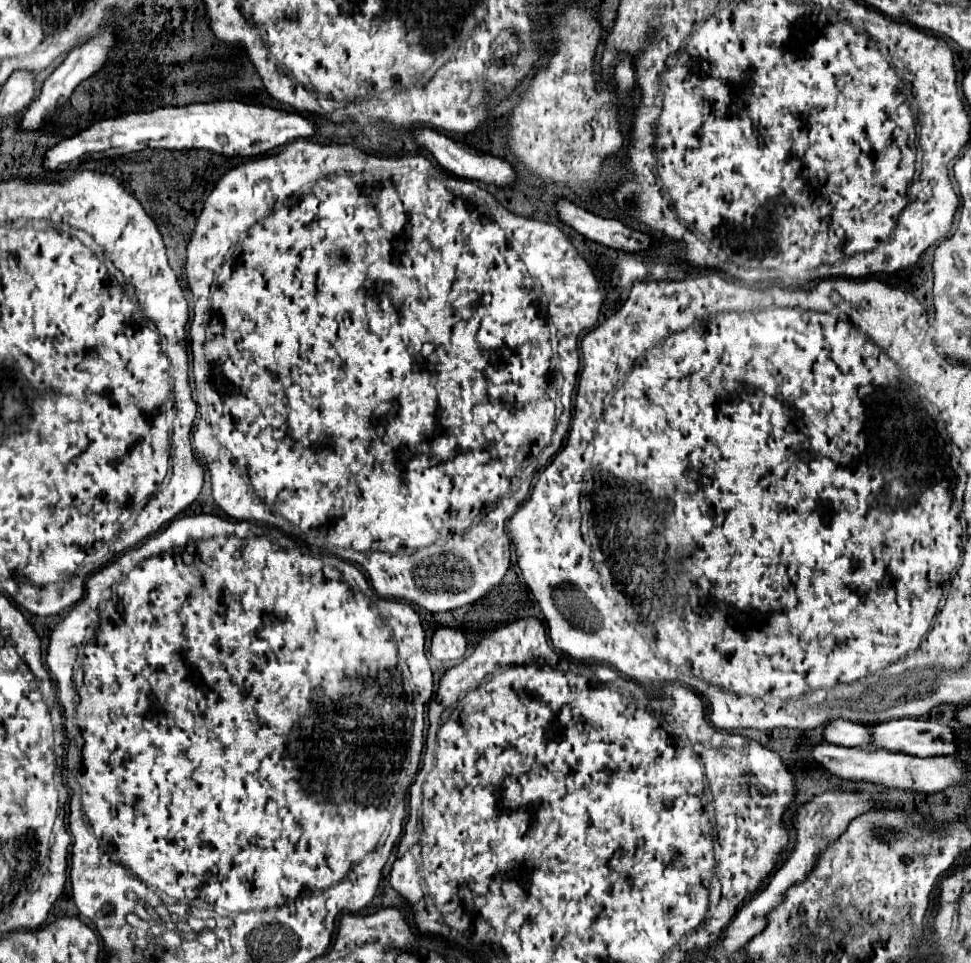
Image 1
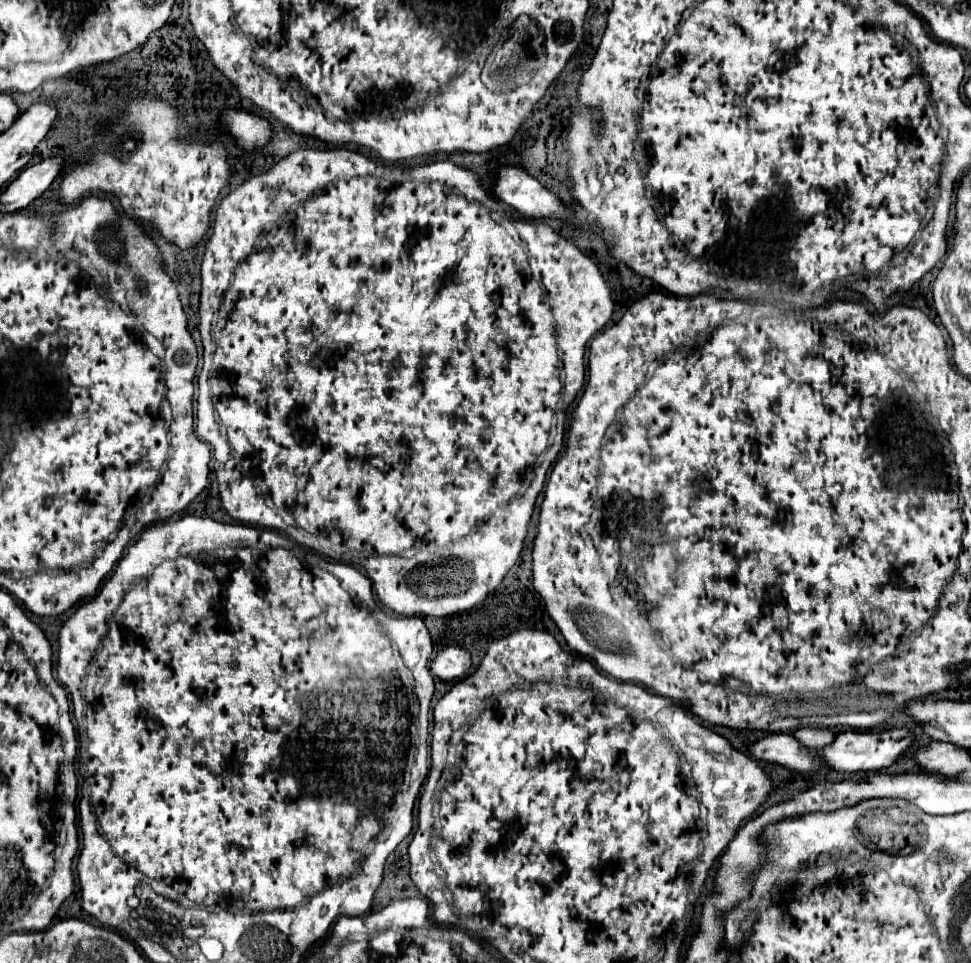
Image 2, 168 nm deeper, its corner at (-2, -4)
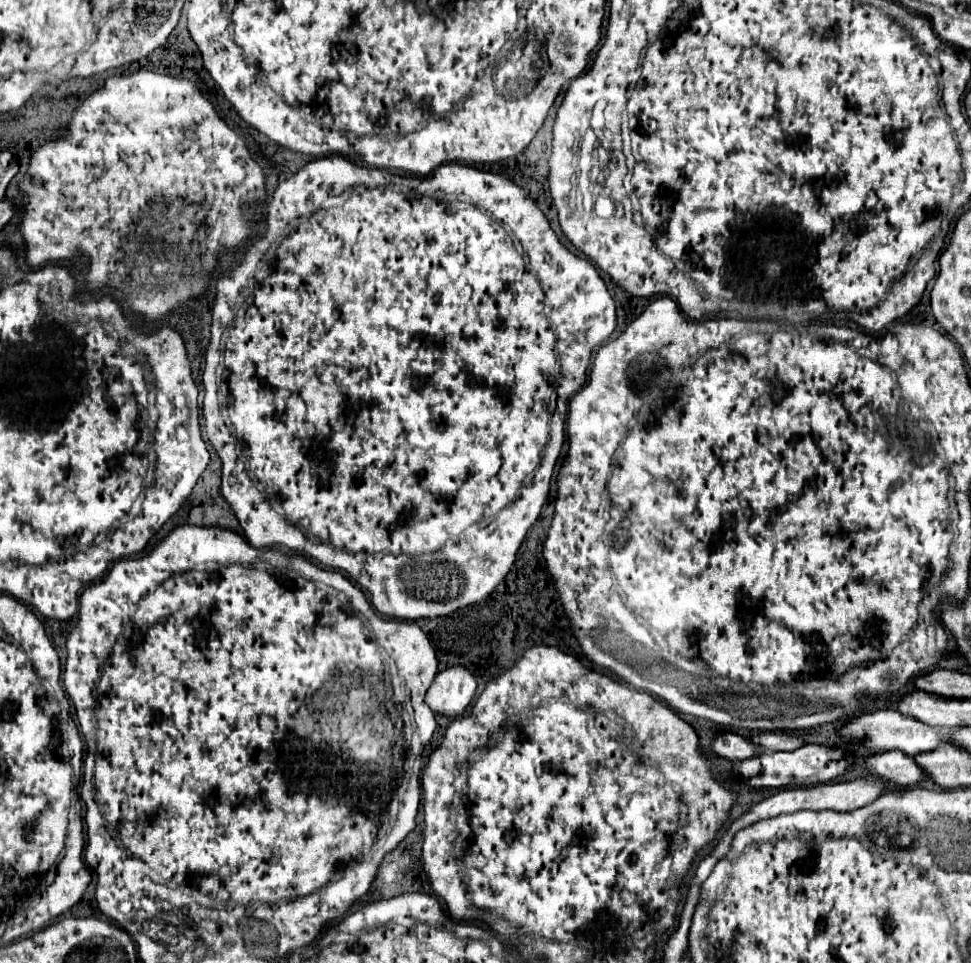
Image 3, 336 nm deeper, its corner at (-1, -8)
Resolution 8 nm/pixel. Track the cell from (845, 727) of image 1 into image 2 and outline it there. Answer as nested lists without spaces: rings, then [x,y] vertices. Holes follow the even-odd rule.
[[[799,728],[793,736],[799,738],[803,744],[807,744],[807,748],[811,750],[825,748],[835,740],[835,734],[825,728]]]

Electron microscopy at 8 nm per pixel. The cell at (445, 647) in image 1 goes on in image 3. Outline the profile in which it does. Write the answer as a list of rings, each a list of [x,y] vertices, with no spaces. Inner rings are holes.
[[[464,666],[438,672],[426,692],[426,704],[434,714],[458,718],[476,694],[476,680]]]

